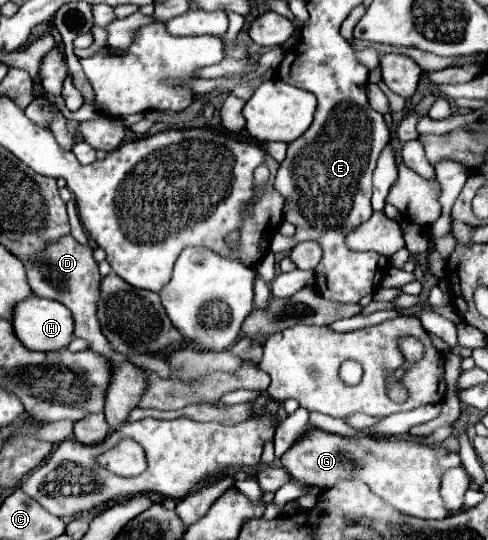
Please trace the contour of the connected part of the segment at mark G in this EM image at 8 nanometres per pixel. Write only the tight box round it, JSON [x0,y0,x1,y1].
[280,426,460,520]

